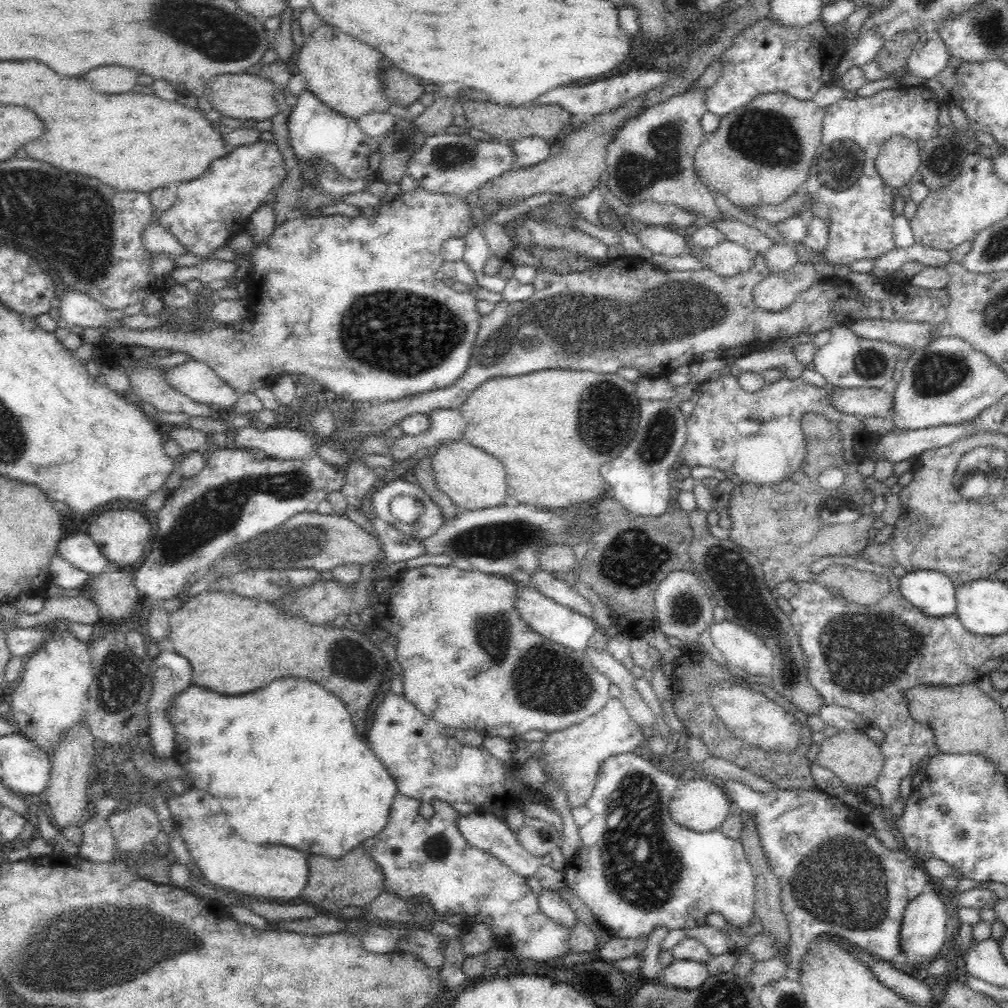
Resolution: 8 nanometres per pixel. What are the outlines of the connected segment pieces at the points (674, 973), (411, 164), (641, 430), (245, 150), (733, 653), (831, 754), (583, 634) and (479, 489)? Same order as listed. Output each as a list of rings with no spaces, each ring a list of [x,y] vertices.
[[[672,960],[662,972],[660,979],[665,985],[675,986],[676,988],[698,988],[702,982],[710,976],[706,967],[706,962],[697,960]]]
[[[438,132],[427,135],[422,148],[410,156],[406,164],[406,174],[412,176],[417,186],[424,191],[466,200],[468,195],[484,184],[518,167],[520,166],[517,166],[515,154],[508,141],[494,137],[476,139],[468,134]]]
[[[675,398],[672,402],[666,400],[660,400],[660,402],[658,400],[656,402],[640,400],[640,422],[634,440],[620,452],[619,456],[616,456],[599,469],[599,476],[604,479],[605,484],[608,486],[607,495],[619,500],[624,508],[638,514],[638,516],[655,517],[664,514],[669,507],[671,500],[669,473],[673,467],[679,465],[680,448],[685,444],[687,438],[687,418],[678,408],[678,402],[678,398]]]
[[[259,141],[238,146],[226,156],[212,160],[210,166],[195,179],[177,185],[176,201],[172,208],[156,214],[156,221],[182,244],[188,252],[196,256],[208,256],[214,250],[224,247],[232,236],[244,231],[248,218],[267,201],[268,194],[276,190],[284,177],[283,154],[273,141]]]
[[[717,618],[709,628],[713,644],[722,653],[722,656],[730,664],[744,668],[750,675],[768,676],[773,669],[772,651],[764,644],[764,641],[754,634],[751,630],[734,624],[734,622]]]
[[[839,731],[836,735],[826,738],[821,743],[821,749],[816,763],[823,772],[836,775],[844,786],[862,793],[867,786],[874,786],[884,764],[884,757],[879,744],[858,731]]]
[[[518,584],[517,609],[519,615],[532,630],[545,636],[554,644],[558,643],[566,648],[572,648],[572,650],[585,652],[590,647],[588,644],[590,638],[597,630],[600,630],[596,621],[572,611],[571,608],[556,603],[555,600],[544,596],[538,589],[534,589],[534,586]]]
[[[465,441],[440,445],[434,451],[430,460],[438,488],[460,510],[475,511],[505,504],[508,496],[507,475],[504,466],[494,456]]]

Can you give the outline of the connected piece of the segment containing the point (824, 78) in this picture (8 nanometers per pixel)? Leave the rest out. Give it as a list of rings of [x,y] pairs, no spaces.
[[[770,16],[744,27],[721,55],[726,70],[721,79],[705,92],[706,110],[721,117],[748,104],[755,96],[776,91],[787,92],[798,100],[812,99],[821,87],[832,82],[834,73],[826,70],[834,70],[834,62],[826,62],[826,54],[834,56],[832,48],[844,46],[840,28],[840,23],[836,23],[831,29],[826,29],[820,18],[805,27],[784,27]]]

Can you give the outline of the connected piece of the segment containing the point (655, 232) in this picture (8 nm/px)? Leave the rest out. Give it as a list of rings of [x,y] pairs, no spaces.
[[[650,225],[640,228],[637,237],[646,248],[654,252],[656,257],[659,255],[678,256],[685,252],[686,237],[667,229],[666,226]]]

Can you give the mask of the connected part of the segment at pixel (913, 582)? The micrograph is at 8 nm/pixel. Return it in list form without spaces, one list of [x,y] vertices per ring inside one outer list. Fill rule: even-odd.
[[[912,571],[899,578],[899,583],[902,596],[924,614],[941,617],[954,613],[955,586],[945,574]]]

